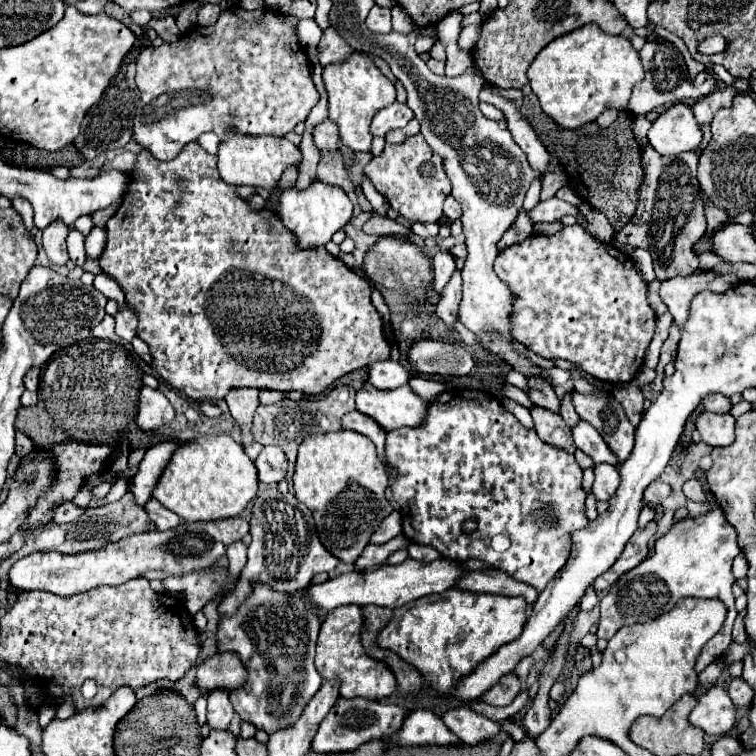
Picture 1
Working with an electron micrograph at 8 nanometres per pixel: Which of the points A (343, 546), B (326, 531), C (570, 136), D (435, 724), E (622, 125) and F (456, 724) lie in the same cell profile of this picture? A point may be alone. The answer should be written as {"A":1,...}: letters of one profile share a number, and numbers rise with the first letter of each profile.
{"A":1,"B":1,"C":2,"D":3,"E":2,"F":4}

